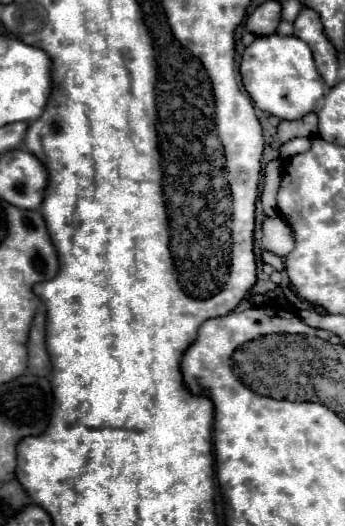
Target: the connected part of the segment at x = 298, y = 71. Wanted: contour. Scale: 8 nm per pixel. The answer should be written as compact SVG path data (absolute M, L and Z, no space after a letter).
M277 33L269 35L269 37L257 37L243 53L241 57L241 81L243 81L243 87L245 91L251 95L253 103L263 109L265 113L269 115L277 115L279 119L301 119L305 117L307 113L311 113L319 99L323 97L325 93L325 85L323 85L323 79L319 77L317 69L315 69L315 63L313 63L313 57L311 57L311 49L307 47L307 43L303 43L301 39L297 37L281 37Z

